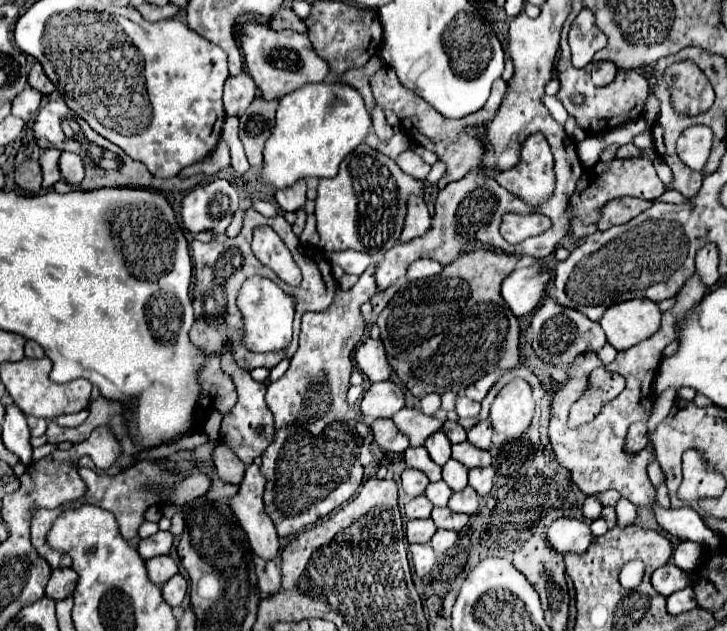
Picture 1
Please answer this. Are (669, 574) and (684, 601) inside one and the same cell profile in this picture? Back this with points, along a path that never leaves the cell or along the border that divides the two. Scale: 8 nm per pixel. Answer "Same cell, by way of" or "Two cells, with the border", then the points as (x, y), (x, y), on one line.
Two cells, with the border (666, 597), (671, 596), (671, 594), (674, 594), (679, 590), (683, 590), (683, 588), (686, 588), (688, 585), (691, 584)

